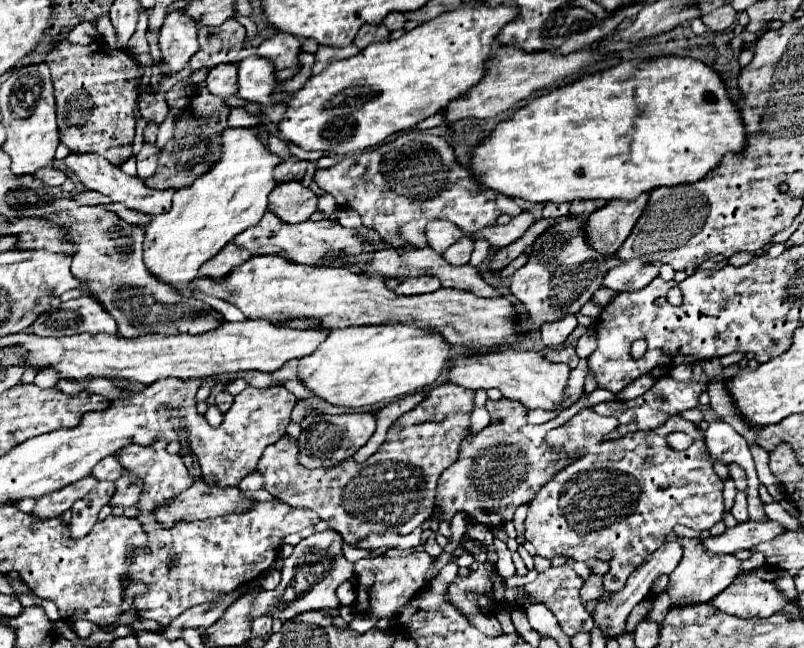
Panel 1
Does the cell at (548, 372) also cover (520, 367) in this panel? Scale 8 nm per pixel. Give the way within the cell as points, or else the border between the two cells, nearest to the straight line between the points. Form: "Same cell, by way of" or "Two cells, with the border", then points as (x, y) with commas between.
Same cell, by way of (540, 377)

